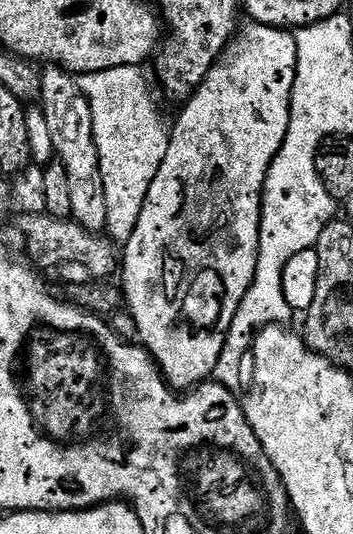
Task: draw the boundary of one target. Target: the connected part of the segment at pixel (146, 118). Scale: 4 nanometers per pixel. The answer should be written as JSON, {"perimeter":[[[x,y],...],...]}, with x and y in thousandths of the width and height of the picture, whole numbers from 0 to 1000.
{"perimeter":[[[329,125],[235,140],[224,148],[235,174],[252,185],[269,234],[269,272],[280,279],[280,316],[292,324],[292,361],[303,369],[297,433],[331,459],[371,451],[371,436],[382,436],[382,421],[394,421],[394,399],[405,399],[416,354],[428,354],[428,339],[439,339],[439,324],[450,324],[450,309],[462,309],[462,294],[473,294],[479,277],[482,232],[467,232],[405,135],[399,125]]]}

